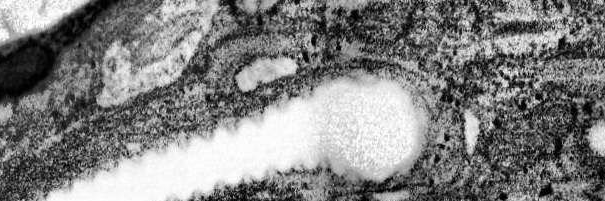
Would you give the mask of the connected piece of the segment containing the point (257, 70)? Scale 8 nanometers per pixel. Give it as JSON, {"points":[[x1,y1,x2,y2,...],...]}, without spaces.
{"points":[[258,55,244,67,240,67,240,71,234,75,234,83,240,93,248,95,262,85,272,85,278,79,292,77,294,73,298,73,298,69,298,61,290,55]]}

